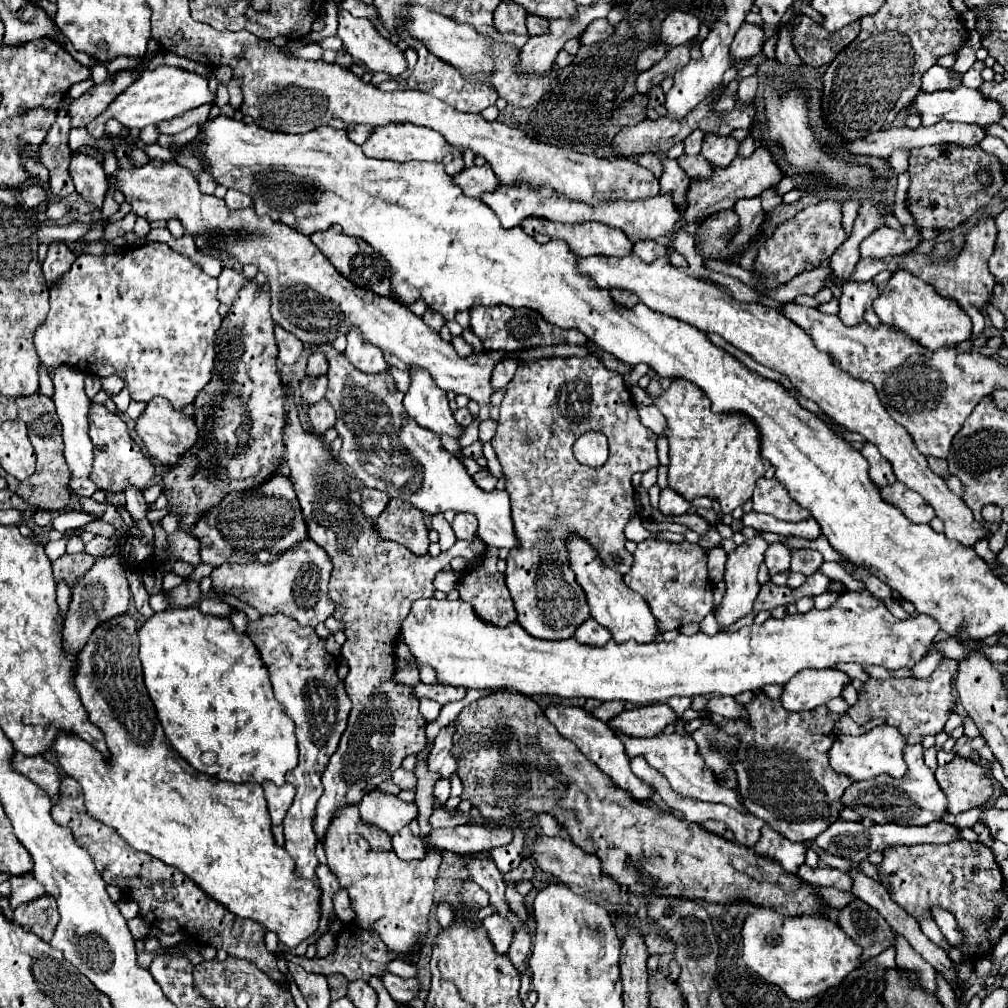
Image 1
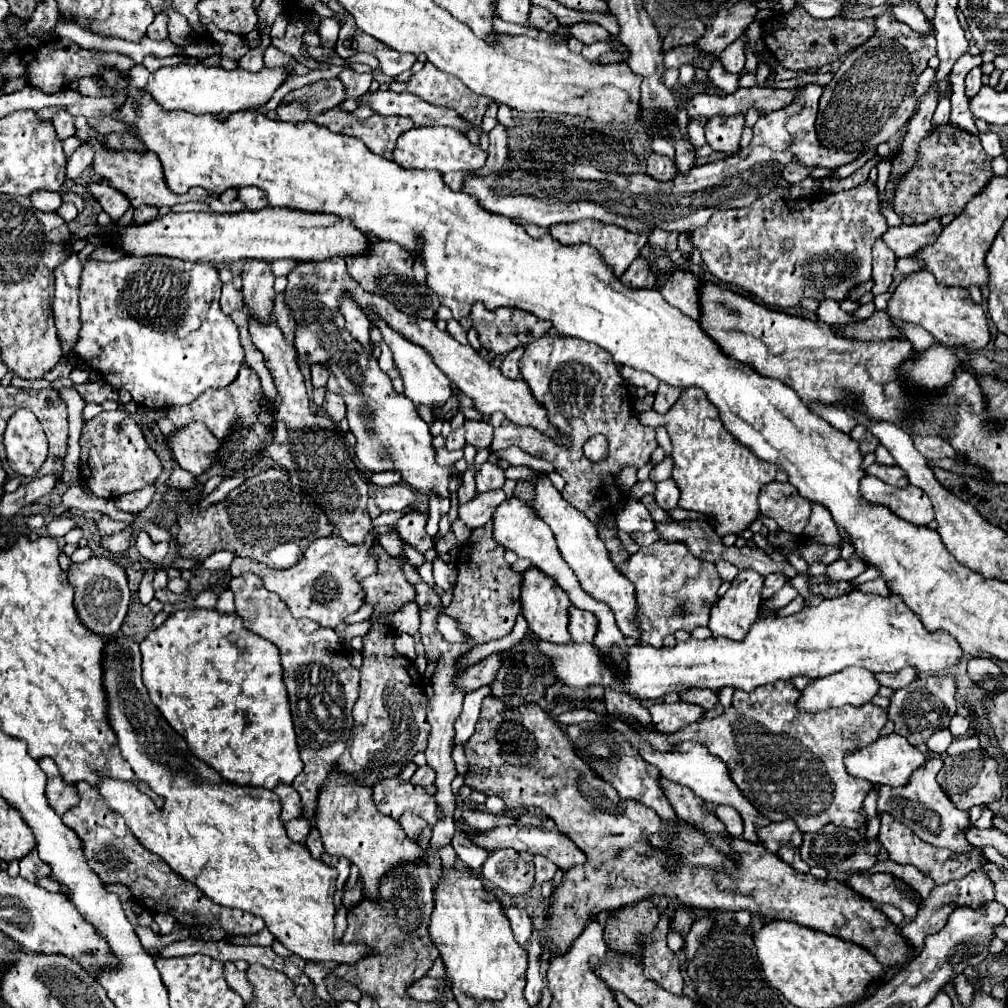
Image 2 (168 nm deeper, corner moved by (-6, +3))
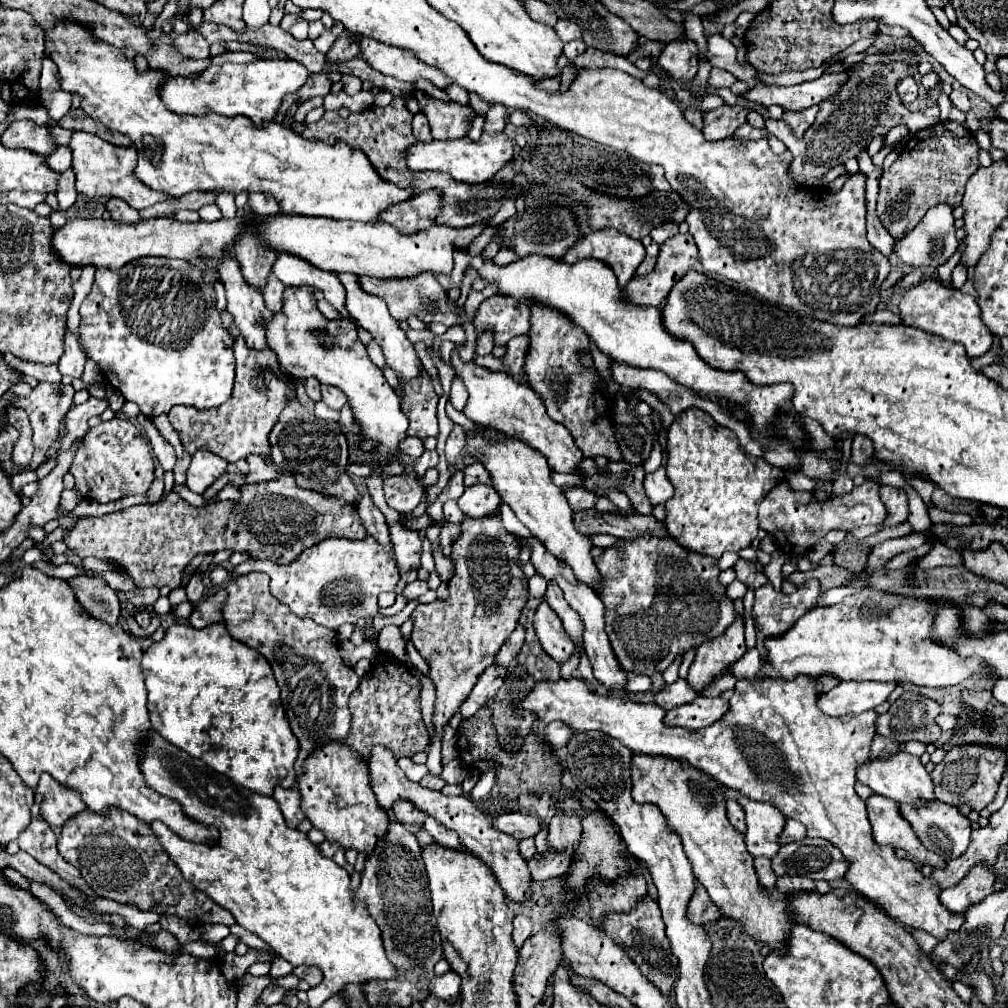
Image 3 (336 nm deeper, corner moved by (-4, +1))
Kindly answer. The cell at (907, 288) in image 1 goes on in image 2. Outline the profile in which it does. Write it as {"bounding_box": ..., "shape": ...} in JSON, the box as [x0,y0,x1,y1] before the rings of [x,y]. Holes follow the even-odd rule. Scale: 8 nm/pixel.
{"bounding_box":[887,270,991,352],"shape":[[[927,270],[907,276],[897,286],[897,290],[893,292],[893,296],[889,300],[887,314],[891,318],[925,328],[929,334],[933,334],[937,338],[937,342],[941,342],[945,346],[963,346],[969,352],[985,348],[991,338],[989,328],[987,328],[987,316],[985,316],[981,304],[975,304],[971,300],[969,290],[943,286]]]}

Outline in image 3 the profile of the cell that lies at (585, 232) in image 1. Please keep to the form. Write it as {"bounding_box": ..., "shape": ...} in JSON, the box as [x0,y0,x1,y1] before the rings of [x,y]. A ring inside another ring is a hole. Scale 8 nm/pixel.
{"bounding_box":[563,228,645,288],"shape":[[[603,228],[579,238],[563,256],[563,260],[569,264],[583,258],[607,262],[613,268],[619,284],[625,288],[645,258],[645,248],[641,240],[633,240],[613,228]]]}

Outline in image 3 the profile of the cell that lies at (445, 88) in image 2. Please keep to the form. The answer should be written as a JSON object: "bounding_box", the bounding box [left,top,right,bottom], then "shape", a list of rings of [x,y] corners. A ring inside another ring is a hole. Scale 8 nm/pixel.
{"bounding_box":[417,90,477,140],"shape":[[[417,90],[417,100],[431,124],[431,134],[435,140],[465,136],[471,130],[473,118],[477,116],[471,106],[461,106],[453,100],[443,102],[425,94],[423,90]]]}

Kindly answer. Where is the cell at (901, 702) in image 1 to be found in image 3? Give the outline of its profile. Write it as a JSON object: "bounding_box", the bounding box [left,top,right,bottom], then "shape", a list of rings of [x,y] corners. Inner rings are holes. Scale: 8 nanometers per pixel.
{"bounding_box":[877,694,941,744],"shape":[[[903,694],[891,704],[887,714],[877,718],[877,732],[901,744],[909,740],[919,740],[923,744],[937,742],[941,736],[941,728],[935,722],[939,714],[939,702],[925,696],[917,696],[913,700]]]}

